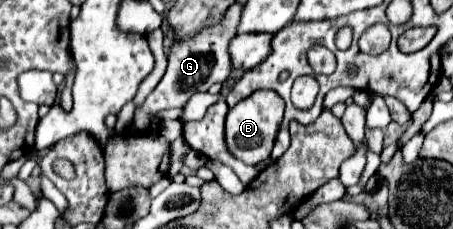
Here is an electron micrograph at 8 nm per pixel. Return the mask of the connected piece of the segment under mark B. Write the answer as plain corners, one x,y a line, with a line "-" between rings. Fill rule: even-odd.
255,91
251,97
243,99
239,105
229,109
225,119
225,143
233,157
247,165
257,165
271,155
273,141
277,135
279,121
283,117
283,101
275,91

